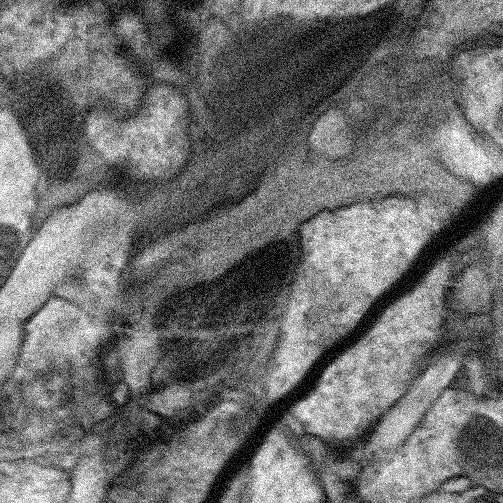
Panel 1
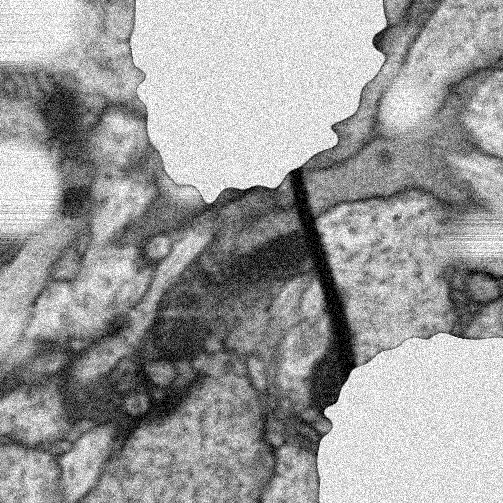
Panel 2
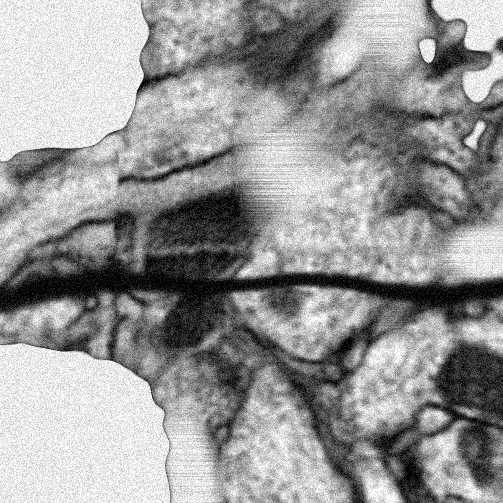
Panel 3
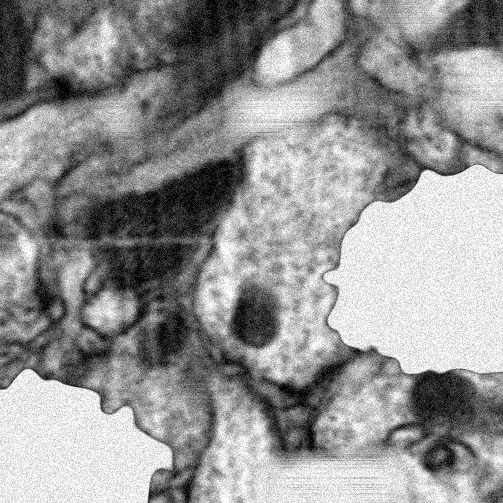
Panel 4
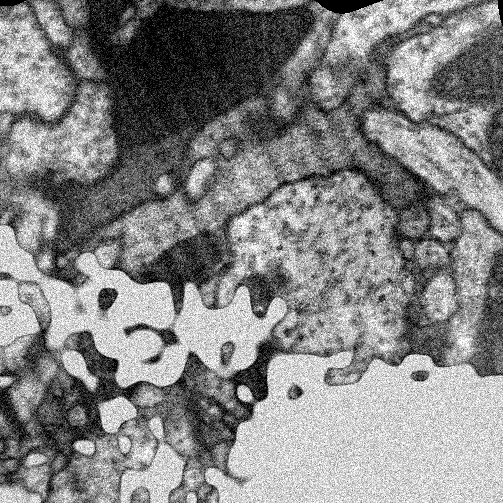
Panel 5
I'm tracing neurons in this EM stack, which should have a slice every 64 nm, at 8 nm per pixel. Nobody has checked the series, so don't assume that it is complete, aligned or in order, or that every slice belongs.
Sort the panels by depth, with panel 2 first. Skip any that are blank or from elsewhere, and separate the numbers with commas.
2, 5, 1, 4, 3

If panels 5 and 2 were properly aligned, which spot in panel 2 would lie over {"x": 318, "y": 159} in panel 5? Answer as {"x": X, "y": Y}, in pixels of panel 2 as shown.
{"x": 381, "y": 181}

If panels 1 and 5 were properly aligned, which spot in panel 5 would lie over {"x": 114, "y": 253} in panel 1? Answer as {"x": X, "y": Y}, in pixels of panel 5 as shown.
{"x": 40, "y": 251}

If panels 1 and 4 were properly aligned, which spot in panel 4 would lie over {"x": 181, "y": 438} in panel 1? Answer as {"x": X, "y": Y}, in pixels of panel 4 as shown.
{"x": 111, "y": 349}

